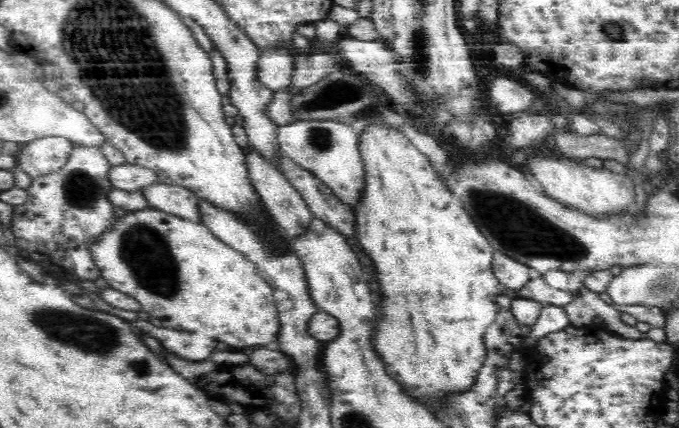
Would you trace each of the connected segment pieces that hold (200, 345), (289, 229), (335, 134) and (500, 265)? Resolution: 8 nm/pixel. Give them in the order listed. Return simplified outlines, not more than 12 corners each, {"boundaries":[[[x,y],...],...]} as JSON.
{"boundaries":[[[144,320],[132,326],[184,360],[204,362],[218,342]],[[256,149],[249,179],[272,221],[290,240],[313,217],[302,195]],[[344,121],[277,128],[280,152],[356,213],[365,167]],[[494,254],[491,269],[512,293],[541,276],[505,254]]]}

